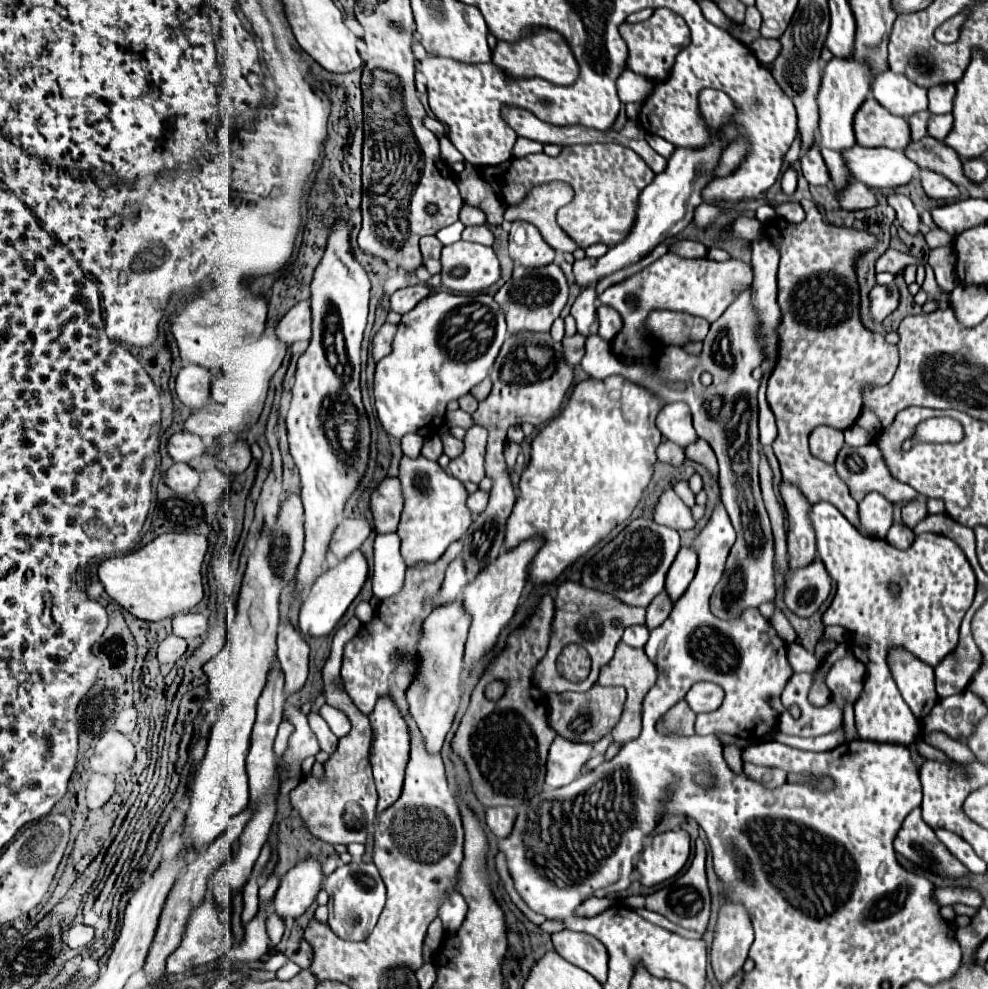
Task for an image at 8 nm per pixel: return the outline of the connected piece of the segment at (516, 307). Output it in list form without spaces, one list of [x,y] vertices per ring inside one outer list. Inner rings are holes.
[[[550,264],[538,270],[528,270],[522,266],[514,266],[512,280],[504,284],[496,292],[496,302],[504,310],[506,324],[508,324],[508,336],[518,334],[520,330],[528,332],[550,332],[552,322],[560,316],[562,308],[566,306],[568,300],[568,282],[564,278],[564,272],[560,266]]]

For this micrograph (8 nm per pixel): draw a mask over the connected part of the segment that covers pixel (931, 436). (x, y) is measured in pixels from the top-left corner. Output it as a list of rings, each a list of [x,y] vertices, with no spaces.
[[[930,418],[922,422],[916,428],[916,434],[910,440],[905,440],[902,444],[902,450],[908,451],[912,447],[912,442],[948,442],[956,444],[964,438],[964,428],[958,420],[954,418]]]

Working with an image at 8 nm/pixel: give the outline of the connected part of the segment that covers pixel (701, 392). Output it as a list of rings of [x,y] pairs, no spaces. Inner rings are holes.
[[[750,286],[742,288],[734,302],[724,310],[724,314],[710,324],[710,332],[704,340],[704,350],[700,356],[688,356],[680,346],[666,346],[658,368],[648,372],[640,366],[624,366],[612,352],[606,340],[600,336],[590,336],[586,340],[586,356],[582,368],[590,378],[604,380],[610,376],[622,376],[638,386],[644,386],[654,396],[670,402],[686,402],[694,416],[694,428],[700,438],[704,438],[716,452],[720,464],[720,492],[726,512],[736,528],[736,542],[726,562],[724,576],[714,588],[710,598],[710,610],[722,620],[738,618],[748,608],[758,608],[762,602],[774,602],[774,542],[770,520],[760,496],[758,486],[758,460],[760,460],[760,442],[758,442],[758,382],[752,378],[752,370],[760,366],[766,358],[764,346],[758,340],[760,318],[752,302]],[[710,372],[714,382],[704,386],[700,374]],[[662,380],[684,380],[686,390],[682,394],[672,392],[662,384]]]

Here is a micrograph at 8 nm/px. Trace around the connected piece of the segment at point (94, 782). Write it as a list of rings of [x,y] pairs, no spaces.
[[[92,774],[88,788],[86,788],[86,800],[88,808],[96,810],[102,808],[114,794],[114,780],[104,776],[104,774]]]

